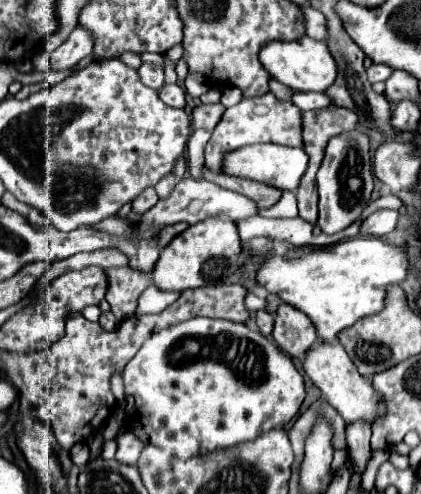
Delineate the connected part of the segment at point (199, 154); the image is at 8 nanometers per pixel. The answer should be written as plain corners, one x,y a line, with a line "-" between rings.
194,129
194,133
190,135
190,141
188,141
188,153
186,153
186,159
188,159
188,173
192,179
200,181
204,179
204,147
210,139
210,131
200,131
200,129

